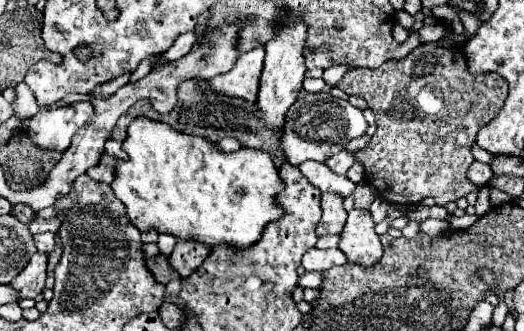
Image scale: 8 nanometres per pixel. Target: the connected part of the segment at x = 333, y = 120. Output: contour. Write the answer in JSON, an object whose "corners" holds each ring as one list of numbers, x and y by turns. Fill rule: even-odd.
{"corners":[[307,93,305,97,299,97,285,115,279,151,293,165,301,165,307,159,325,163,331,155,345,149,347,141,365,135,367,127,369,123,365,121,361,109,353,107,347,99,337,99,331,93]]}

